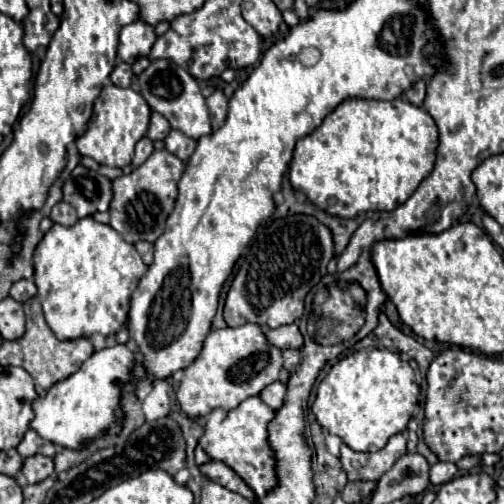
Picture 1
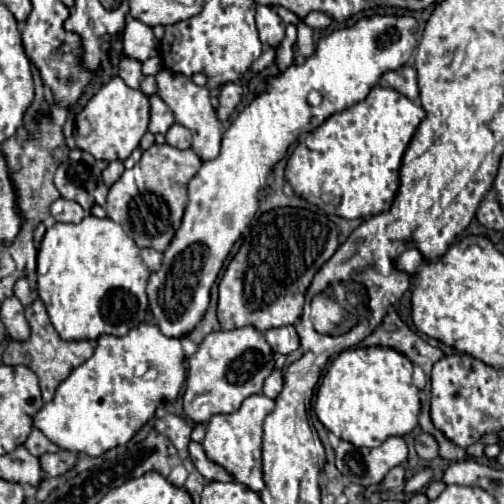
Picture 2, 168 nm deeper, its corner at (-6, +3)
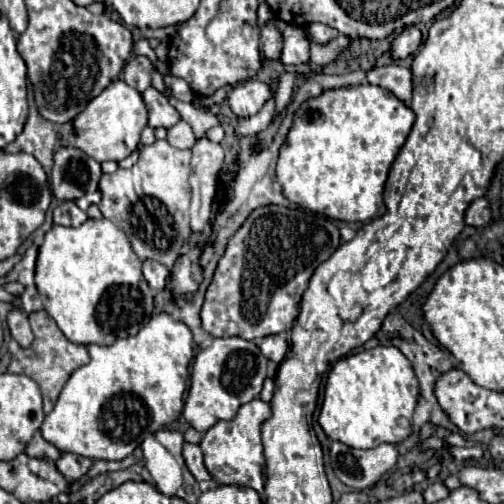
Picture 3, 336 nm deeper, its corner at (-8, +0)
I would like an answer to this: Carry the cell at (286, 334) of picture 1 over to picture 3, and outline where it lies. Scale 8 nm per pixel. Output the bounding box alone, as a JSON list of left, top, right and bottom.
[258,334,288,362]

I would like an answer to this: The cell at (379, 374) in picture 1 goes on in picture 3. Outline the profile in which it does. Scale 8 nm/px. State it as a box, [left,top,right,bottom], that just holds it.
[318,346,418,448]

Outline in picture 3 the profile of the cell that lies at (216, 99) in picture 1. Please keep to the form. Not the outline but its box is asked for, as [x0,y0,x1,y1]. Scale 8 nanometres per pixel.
[228,78,272,118]

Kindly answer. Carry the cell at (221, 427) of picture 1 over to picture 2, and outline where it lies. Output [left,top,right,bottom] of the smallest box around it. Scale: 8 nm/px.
[202,395,274,493]

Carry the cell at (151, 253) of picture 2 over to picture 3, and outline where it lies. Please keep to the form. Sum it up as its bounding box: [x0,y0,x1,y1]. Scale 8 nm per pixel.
[142,262,170,290]

